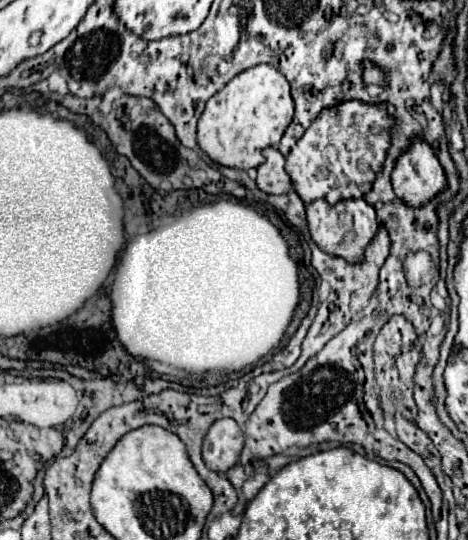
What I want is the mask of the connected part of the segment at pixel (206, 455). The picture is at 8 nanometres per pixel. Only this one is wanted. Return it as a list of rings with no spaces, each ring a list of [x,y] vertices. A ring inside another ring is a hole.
[[[232,418],[216,420],[202,444],[202,458],[214,472],[228,472],[240,458],[244,446],[244,434]]]

